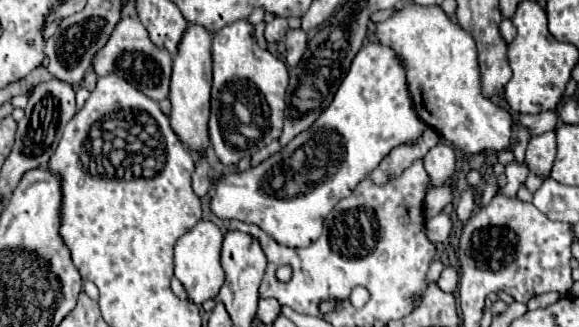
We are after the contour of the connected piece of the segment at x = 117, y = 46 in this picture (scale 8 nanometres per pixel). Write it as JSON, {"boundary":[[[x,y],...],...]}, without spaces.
{"boundary":[[[125,17],[117,23],[113,29],[109,41],[105,47],[101,47],[95,57],[93,57],[93,69],[99,77],[105,77],[109,73],[115,73],[123,77],[127,83],[133,83],[135,89],[141,89],[147,97],[161,101],[169,95],[169,77],[171,77],[171,57],[165,53],[165,49],[157,49],[151,39],[147,29],[143,27],[139,17]]]}

